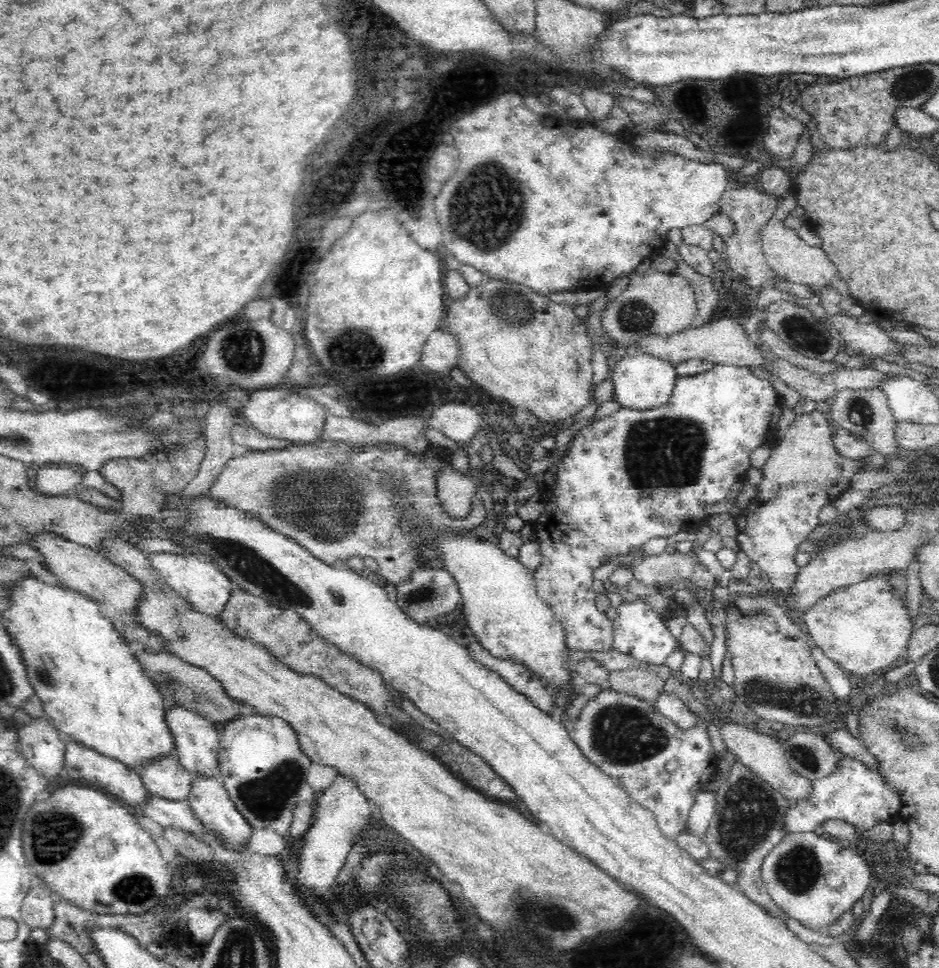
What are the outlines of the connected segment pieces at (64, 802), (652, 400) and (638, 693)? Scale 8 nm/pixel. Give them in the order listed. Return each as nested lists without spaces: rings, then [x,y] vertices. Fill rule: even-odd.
[[[72,785],[56,788],[46,795],[36,798],[36,802],[24,817],[23,824],[24,836],[22,837],[22,842],[26,860],[31,866],[33,875],[44,878],[56,898],[71,900],[77,907],[96,912],[98,915],[143,915],[160,905],[164,905],[168,895],[173,891],[173,875],[168,868],[168,863],[162,858],[161,849],[154,841],[152,835],[140,826],[138,820],[132,815],[132,810],[122,804],[118,797],[110,798],[110,796],[106,796],[106,793],[88,787]]]
[[[648,354],[625,355],[614,367],[611,373],[613,399],[620,404],[620,408],[634,410],[650,410],[658,408],[670,400],[676,384],[677,367]]]
[[[626,669],[609,674],[610,689],[654,703],[664,691],[665,682],[648,669]]]

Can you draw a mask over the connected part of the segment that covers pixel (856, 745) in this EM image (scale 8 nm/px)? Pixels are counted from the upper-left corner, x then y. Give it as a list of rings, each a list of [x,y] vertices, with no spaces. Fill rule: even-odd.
[[[846,727],[834,729],[825,738],[825,741],[850,758],[862,762],[868,769],[876,771],[881,776],[878,759],[864,746],[861,737],[856,738]]]

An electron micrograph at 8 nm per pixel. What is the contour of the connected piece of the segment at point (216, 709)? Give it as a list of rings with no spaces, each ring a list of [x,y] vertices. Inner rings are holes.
[[[136,649],[137,659],[140,661],[144,672],[151,678],[152,683],[158,688],[166,683],[169,689],[173,689],[176,695],[175,702],[181,704],[184,708],[198,713],[200,716],[207,718],[212,723],[221,720],[231,721],[238,719],[242,703],[228,697],[220,682],[212,677],[208,671],[189,665],[188,662],[172,655],[166,651],[159,654],[149,654],[142,649]]]

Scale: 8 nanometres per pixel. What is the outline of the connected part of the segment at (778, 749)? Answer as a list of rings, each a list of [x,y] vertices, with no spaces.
[[[726,723],[720,731],[724,742],[736,756],[737,760],[750,770],[757,772],[766,782],[769,782],[779,794],[783,794],[791,804],[809,799],[813,793],[813,780],[798,774],[787,761],[781,743],[772,735],[759,733],[755,728],[748,728],[738,723]]]

